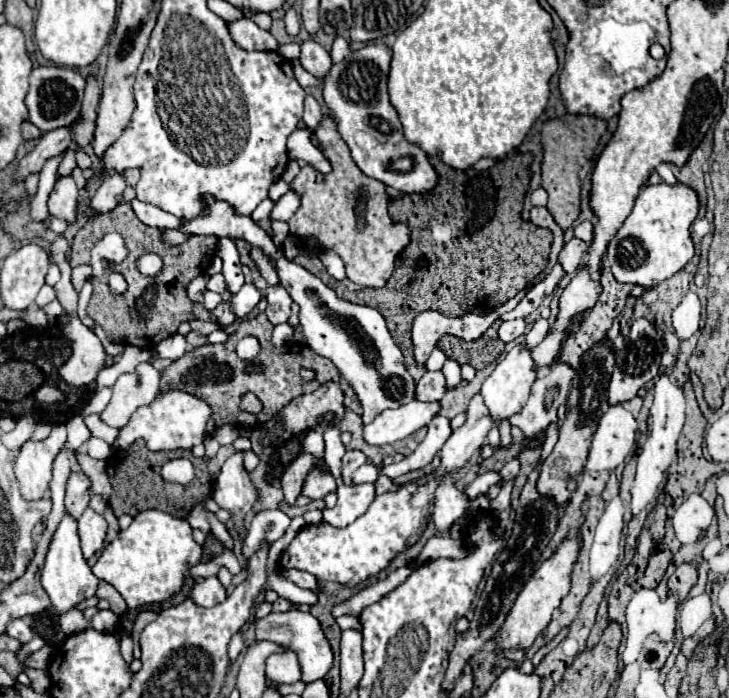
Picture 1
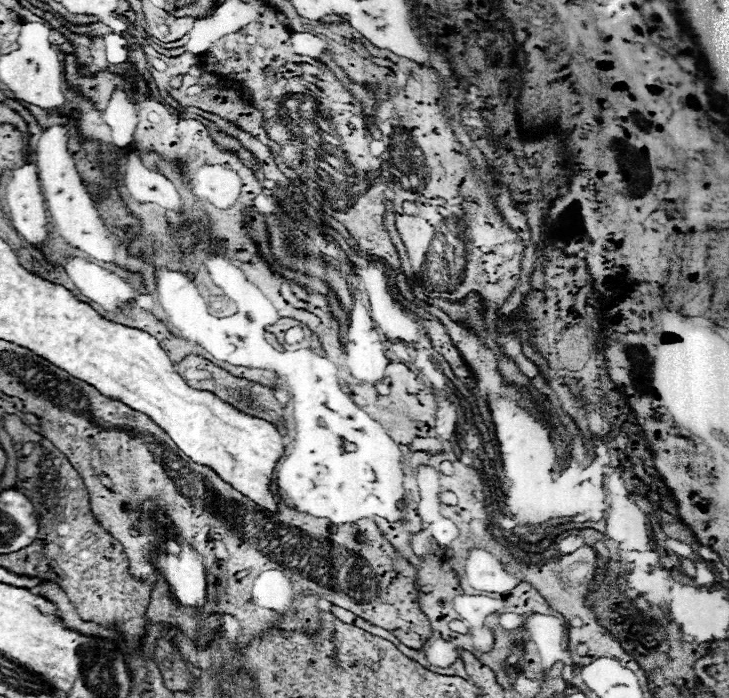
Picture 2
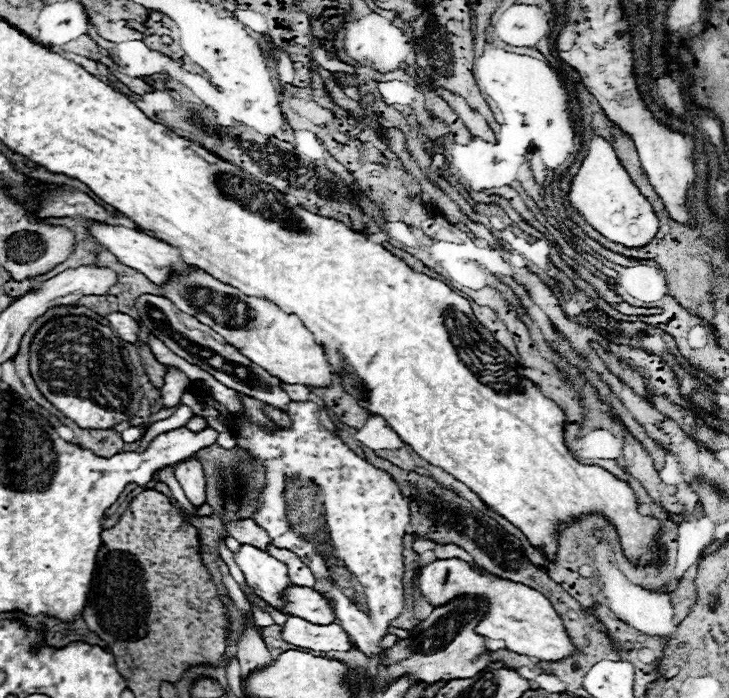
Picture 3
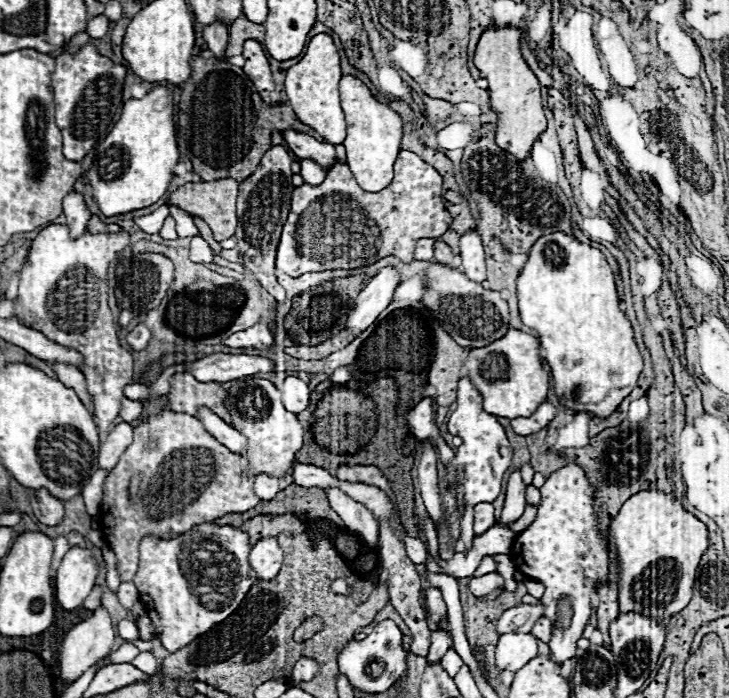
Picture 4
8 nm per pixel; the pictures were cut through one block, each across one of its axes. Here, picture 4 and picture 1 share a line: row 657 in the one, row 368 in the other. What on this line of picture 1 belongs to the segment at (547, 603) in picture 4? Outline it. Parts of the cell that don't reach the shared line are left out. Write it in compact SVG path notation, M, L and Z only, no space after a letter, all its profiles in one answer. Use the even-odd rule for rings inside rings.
M556 362L546 374L538 376L532 384L526 406L510 416L510 424L518 426L526 438L540 434L550 422L556 422L558 406L568 400L574 368L566 362Z

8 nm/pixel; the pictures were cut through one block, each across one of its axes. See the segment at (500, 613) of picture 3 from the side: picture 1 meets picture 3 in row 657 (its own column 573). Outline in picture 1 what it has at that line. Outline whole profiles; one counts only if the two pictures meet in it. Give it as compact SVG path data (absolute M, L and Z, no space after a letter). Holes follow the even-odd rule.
M576 530L570 538L564 538L556 552L544 560L540 564L540 568L530 576L530 580L524 584L522 592L518 594L518 600L514 602L506 622L504 622L504 628L508 630L508 638L500 640L502 648L530 648L532 642L536 640L536 636L548 626L550 618L552 618L552 612L560 606L560 600L570 592L570 576L572 576L572 570L574 570L574 564L578 560L578 552L582 548L582 534L580 530Z

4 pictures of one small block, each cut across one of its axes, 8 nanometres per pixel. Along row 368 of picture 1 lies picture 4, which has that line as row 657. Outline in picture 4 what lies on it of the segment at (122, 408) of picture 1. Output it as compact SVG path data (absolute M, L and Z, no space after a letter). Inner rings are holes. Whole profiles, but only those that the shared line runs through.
M140 652L130 664L136 666L138 670L142 670L144 674L150 674L150 676L156 672L156 656L154 656L154 652Z

